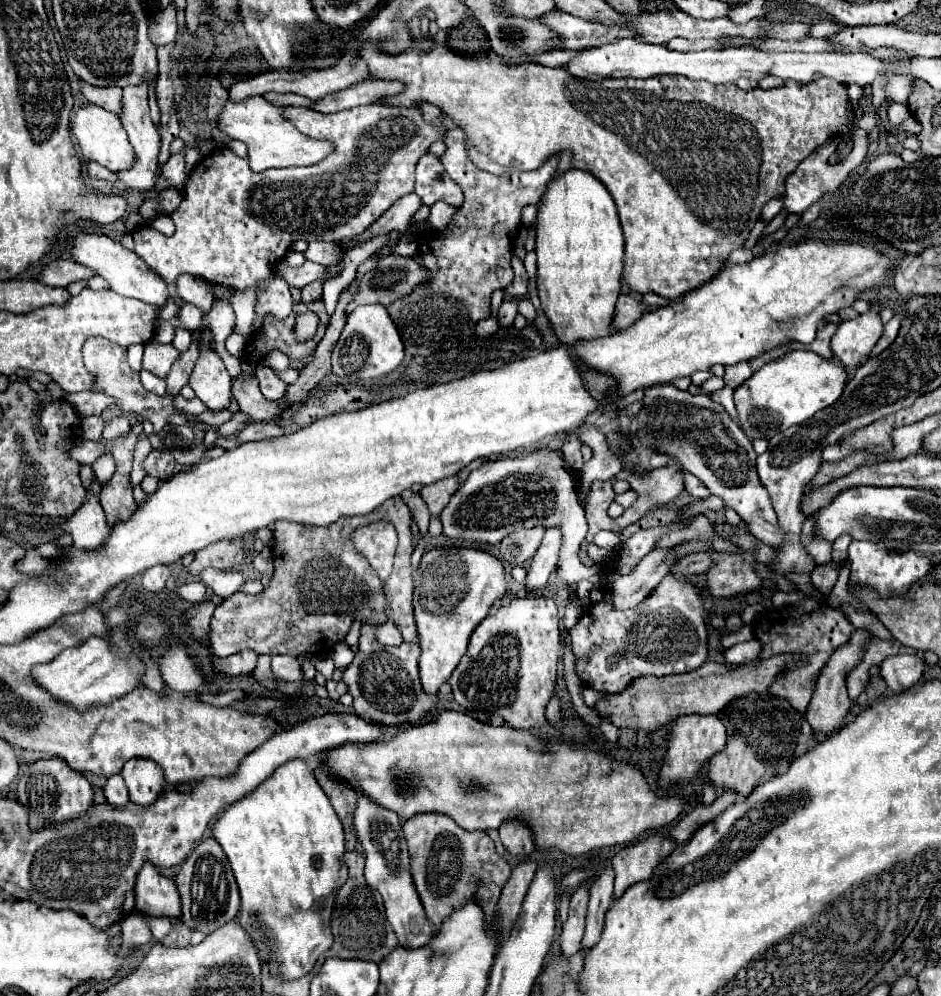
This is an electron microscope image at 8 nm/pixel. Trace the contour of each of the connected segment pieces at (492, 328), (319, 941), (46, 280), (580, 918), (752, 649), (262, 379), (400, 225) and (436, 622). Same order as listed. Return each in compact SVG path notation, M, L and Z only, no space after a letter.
M491 316L491 318L487 318L487 320L483 320L483 322L479 322L479 324L475 326L477 334L485 334L485 336L489 336L489 334L497 332L497 328L499 328L499 324L497 324L497 320L495 320L493 316Z
M295 758L279 766L253 794L233 802L215 820L211 836L221 844L237 878L241 892L239 922L251 934L261 962L267 962L271 972L281 974L285 980L297 980L311 972L317 958L333 944L329 918L335 894L347 880L347 866L341 862L345 852L343 826L309 764Z
M55 260L47 264L35 280L43 282L45 286L67 286L71 282L87 280L91 276L93 276L91 270L87 270L85 266L79 266L73 260Z
M579 884L579 888L571 896L569 918L563 924L563 932L561 932L563 956L571 956L577 950L581 950L581 938L583 938L585 916L587 916L587 902L589 902L589 884Z
M749 640L749 642L741 642L741 644L735 644L731 646L727 652L725 652L725 662L731 664L731 666L739 666L739 664L745 664L745 662L755 662L761 654L761 646L757 640Z
M261 362L255 370L257 374L257 380L259 380L259 388L261 388L261 394L267 398L267 400L279 400L285 396L285 390L287 390L287 384L273 372L273 368L267 366L267 362Z
M415 192L399 198L377 222L371 224L371 228L369 228L365 234L357 236L355 240L359 240L359 238L371 238L371 236L377 236L377 234L383 234L383 232L391 232L391 230L405 232L411 216L413 216L421 206L423 206L423 202L421 202L421 198L419 198Z
M435 548L423 554L413 582L413 608L421 644L419 678L425 694L433 696L457 668L461 656L467 652L473 630L489 614L491 604L505 596L505 570L501 560L479 550Z

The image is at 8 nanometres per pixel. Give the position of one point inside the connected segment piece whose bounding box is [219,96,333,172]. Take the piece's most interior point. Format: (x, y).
(273, 142)

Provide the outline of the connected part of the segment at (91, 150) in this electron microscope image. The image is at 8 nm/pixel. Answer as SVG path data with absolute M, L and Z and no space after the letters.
M85 104L75 112L73 118L73 134L79 140L81 154L89 162L99 162L111 172L129 170L135 164L135 150L127 138L127 132L123 130L123 124L117 114L111 114L95 104Z

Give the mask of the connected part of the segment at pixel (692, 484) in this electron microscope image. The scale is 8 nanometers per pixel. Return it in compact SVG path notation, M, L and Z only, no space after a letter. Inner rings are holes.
M683 470L683 480L685 480L685 490L693 498L709 498L709 490L695 476L691 476L687 470Z

